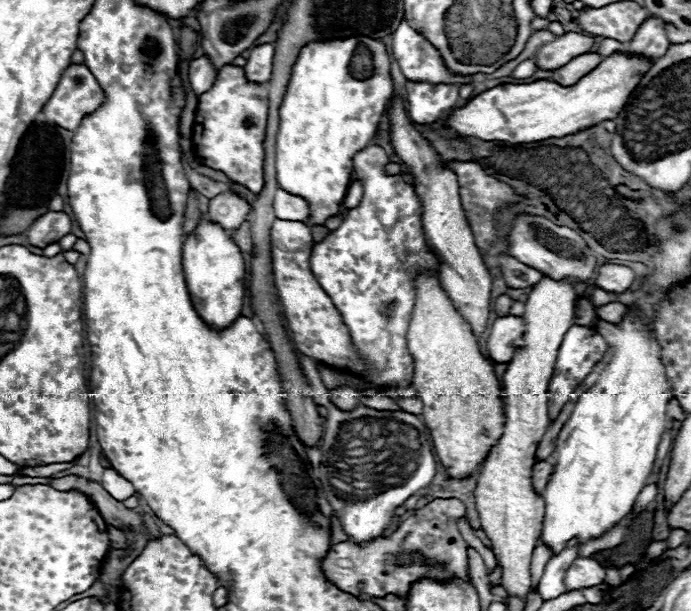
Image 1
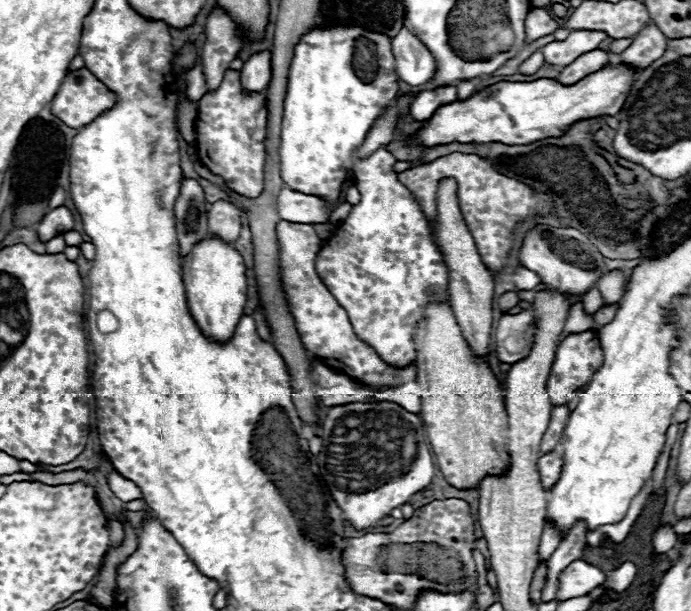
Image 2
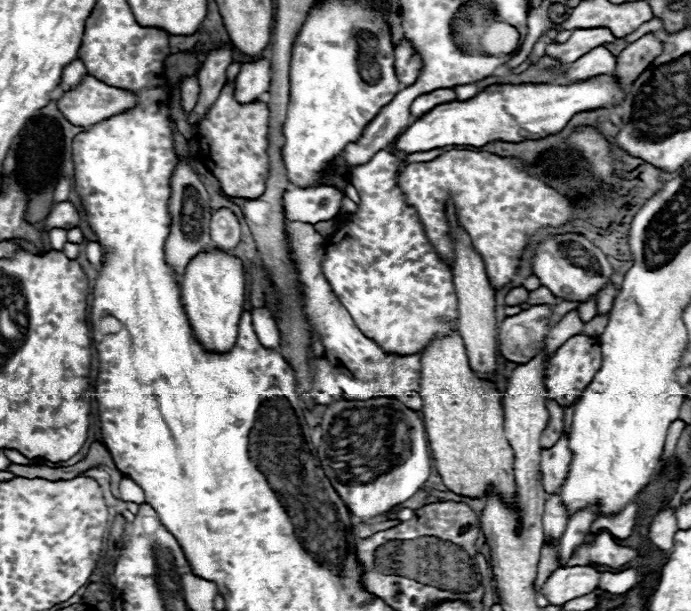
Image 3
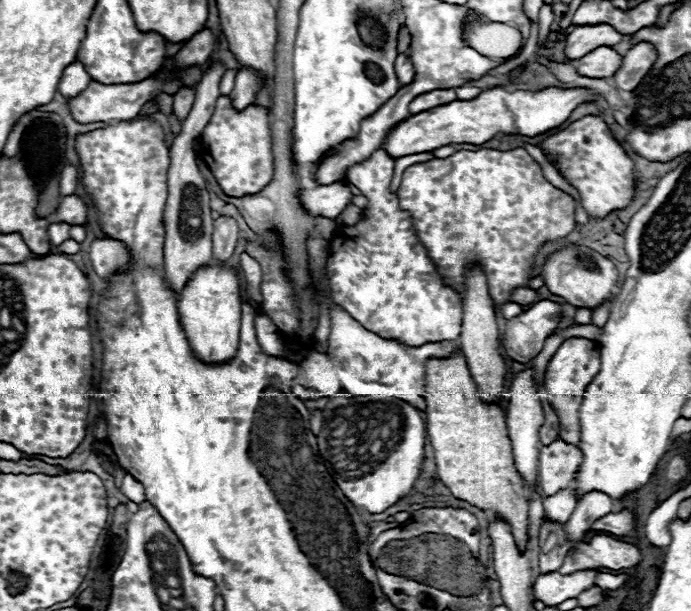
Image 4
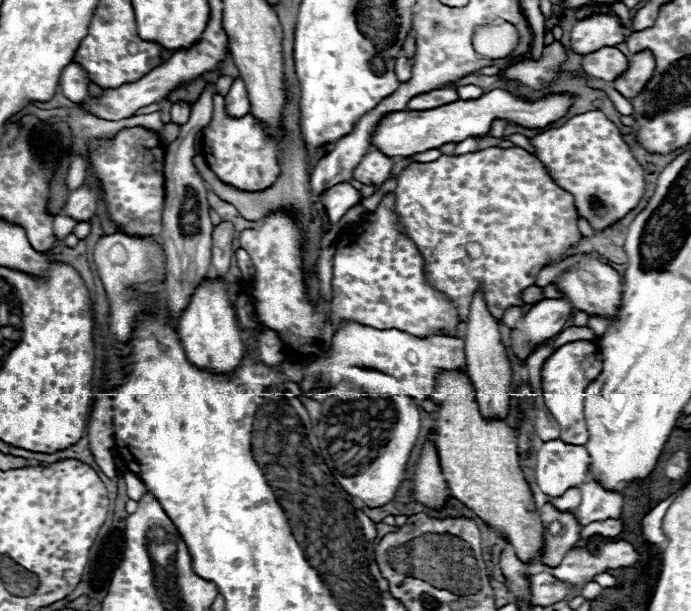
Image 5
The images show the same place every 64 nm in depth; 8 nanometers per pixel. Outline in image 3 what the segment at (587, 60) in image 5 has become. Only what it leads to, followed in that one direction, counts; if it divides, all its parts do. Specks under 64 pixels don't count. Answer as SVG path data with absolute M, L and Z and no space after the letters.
M598 46L570 64L566 80L588 80L600 74L614 74L614 70L616 70L616 56L608 48Z

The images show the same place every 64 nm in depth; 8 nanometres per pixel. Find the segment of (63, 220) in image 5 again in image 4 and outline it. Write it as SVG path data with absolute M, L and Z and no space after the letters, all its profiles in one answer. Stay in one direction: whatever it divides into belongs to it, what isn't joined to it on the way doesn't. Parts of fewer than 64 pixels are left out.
M54 222L50 228L48 228L48 236L50 236L50 242L54 244L54 246L58 246L58 244L62 244L64 240L68 240L70 238L70 224L64 224L64 222Z

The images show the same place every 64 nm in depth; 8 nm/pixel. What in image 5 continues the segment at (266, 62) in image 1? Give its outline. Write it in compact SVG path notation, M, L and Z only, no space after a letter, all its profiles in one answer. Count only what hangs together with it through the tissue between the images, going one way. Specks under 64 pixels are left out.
M236 78L230 92L226 94L226 112L228 116L232 118L242 118L248 114L250 110L250 100L248 100L248 92L246 92L246 86L244 86L244 80L242 78Z

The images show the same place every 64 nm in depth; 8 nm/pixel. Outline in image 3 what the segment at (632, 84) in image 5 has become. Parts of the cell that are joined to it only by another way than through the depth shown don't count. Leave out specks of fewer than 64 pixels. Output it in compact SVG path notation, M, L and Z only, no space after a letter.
M644 34L628 48L624 48L618 54L618 64L616 64L616 78L620 86L630 86L634 80L638 80L640 72L644 72L644 68L648 68L652 60L660 56L660 52L662 44L654 34Z

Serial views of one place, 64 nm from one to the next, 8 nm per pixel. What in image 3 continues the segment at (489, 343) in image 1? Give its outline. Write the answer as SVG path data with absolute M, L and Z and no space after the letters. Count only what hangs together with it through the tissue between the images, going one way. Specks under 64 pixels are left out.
M536 304L516 316L504 318L498 334L500 354L516 364L526 364L542 348L542 340L550 328L552 306Z

